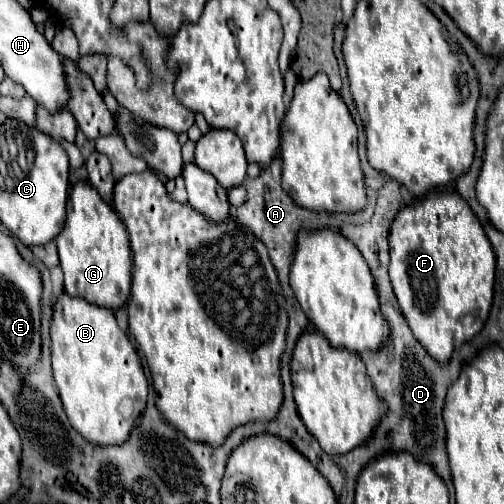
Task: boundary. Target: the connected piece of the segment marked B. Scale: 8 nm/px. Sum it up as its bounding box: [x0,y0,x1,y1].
[51,294,147,446]

